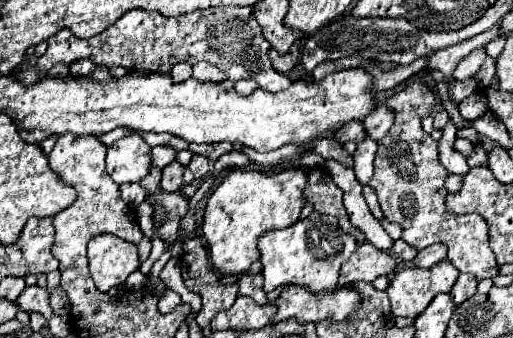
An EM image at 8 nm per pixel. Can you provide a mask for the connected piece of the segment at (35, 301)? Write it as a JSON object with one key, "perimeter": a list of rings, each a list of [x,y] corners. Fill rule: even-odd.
{"perimeter":[[[38,285],[26,287],[26,289],[20,293],[20,297],[16,299],[16,305],[18,305],[22,311],[26,311],[26,313],[34,313],[34,311],[42,313],[47,322],[50,320],[50,317],[54,315],[52,309],[50,309],[50,303],[48,303],[48,291],[42,289],[42,287],[38,287]]]}

